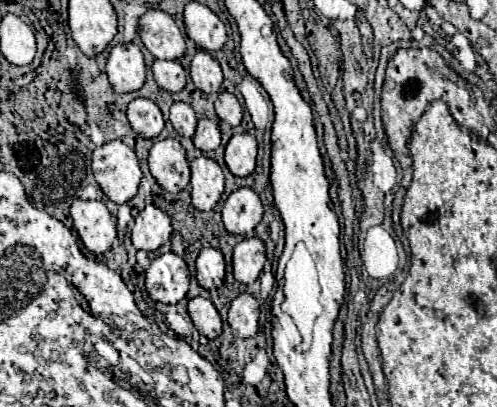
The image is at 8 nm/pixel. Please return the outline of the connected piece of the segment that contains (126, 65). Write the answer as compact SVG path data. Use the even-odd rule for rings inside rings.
M133 42L113 46L105 70L115 92L135 92L145 82L143 54Z

